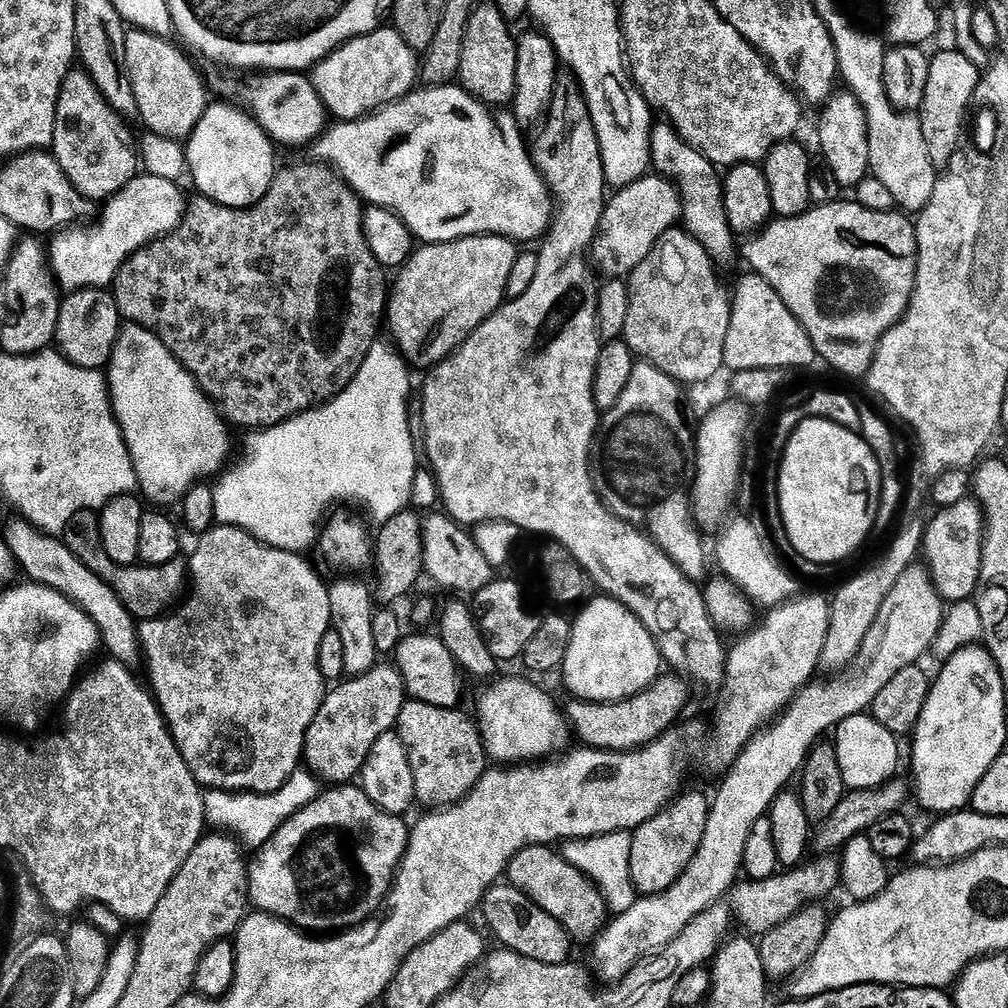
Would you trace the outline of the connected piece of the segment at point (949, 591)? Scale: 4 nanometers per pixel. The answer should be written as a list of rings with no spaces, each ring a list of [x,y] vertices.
[[[975,499],[944,508],[936,517],[927,521],[924,529],[923,559],[941,600],[955,602],[971,600],[978,586],[980,567],[984,557],[984,509]]]

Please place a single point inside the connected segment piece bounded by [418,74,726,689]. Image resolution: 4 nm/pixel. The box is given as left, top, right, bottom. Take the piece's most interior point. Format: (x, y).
(510, 419)

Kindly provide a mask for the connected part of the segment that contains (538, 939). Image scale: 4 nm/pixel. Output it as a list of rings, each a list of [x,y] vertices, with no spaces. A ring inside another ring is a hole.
[[[498,882],[488,888],[481,900],[480,914],[501,947],[532,958],[542,964],[562,965],[571,959],[573,941],[556,919],[538,907],[526,894],[507,882]]]

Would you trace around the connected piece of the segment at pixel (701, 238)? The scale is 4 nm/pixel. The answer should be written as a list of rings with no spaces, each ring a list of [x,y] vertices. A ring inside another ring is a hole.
[[[656,122],[652,126],[652,158],[659,175],[669,179],[677,188],[684,201],[682,213],[683,227],[708,251],[717,262],[737,259],[738,236],[733,232],[726,206],[724,205],[724,185],[717,165],[711,164],[694,146],[690,146],[676,132],[676,127],[667,122]],[[737,240],[737,244],[736,244]]]

